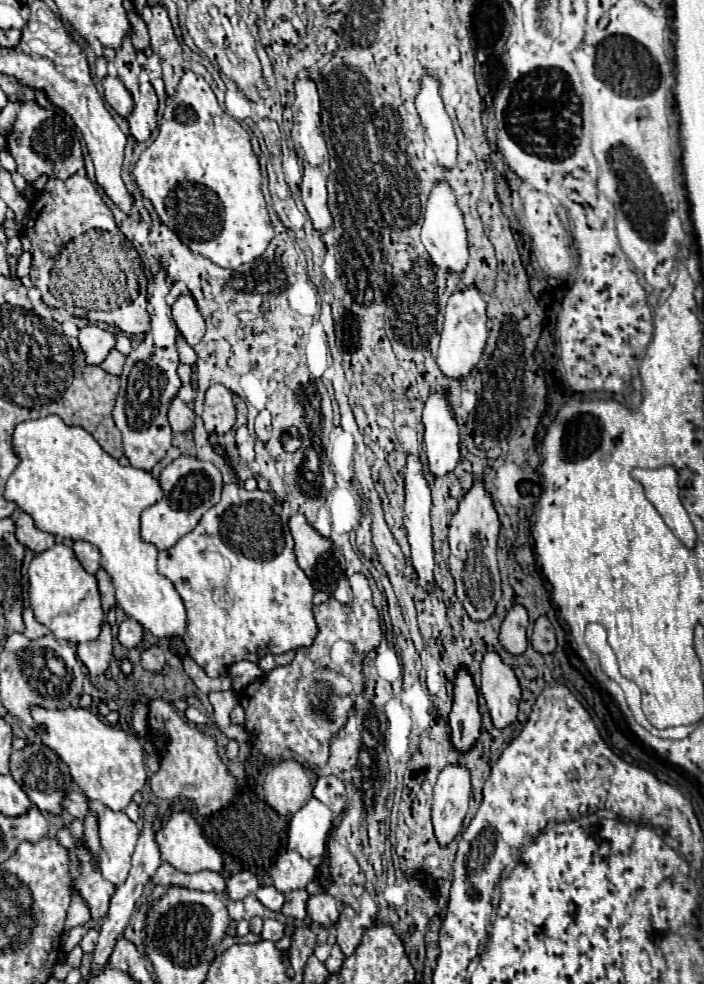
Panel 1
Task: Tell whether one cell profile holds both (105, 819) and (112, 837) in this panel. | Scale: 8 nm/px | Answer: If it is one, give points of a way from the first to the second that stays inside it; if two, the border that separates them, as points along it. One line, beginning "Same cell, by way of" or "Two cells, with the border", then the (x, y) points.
Same cell, by way of (107, 829)

